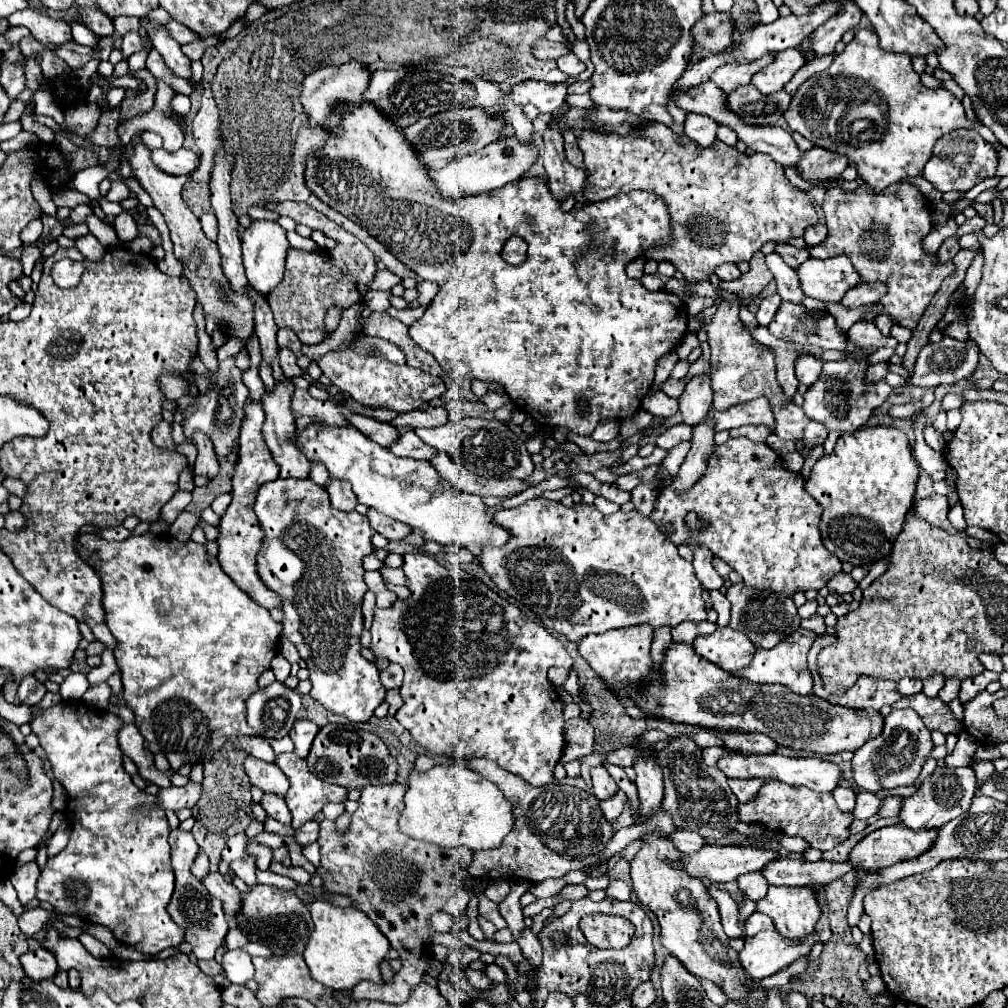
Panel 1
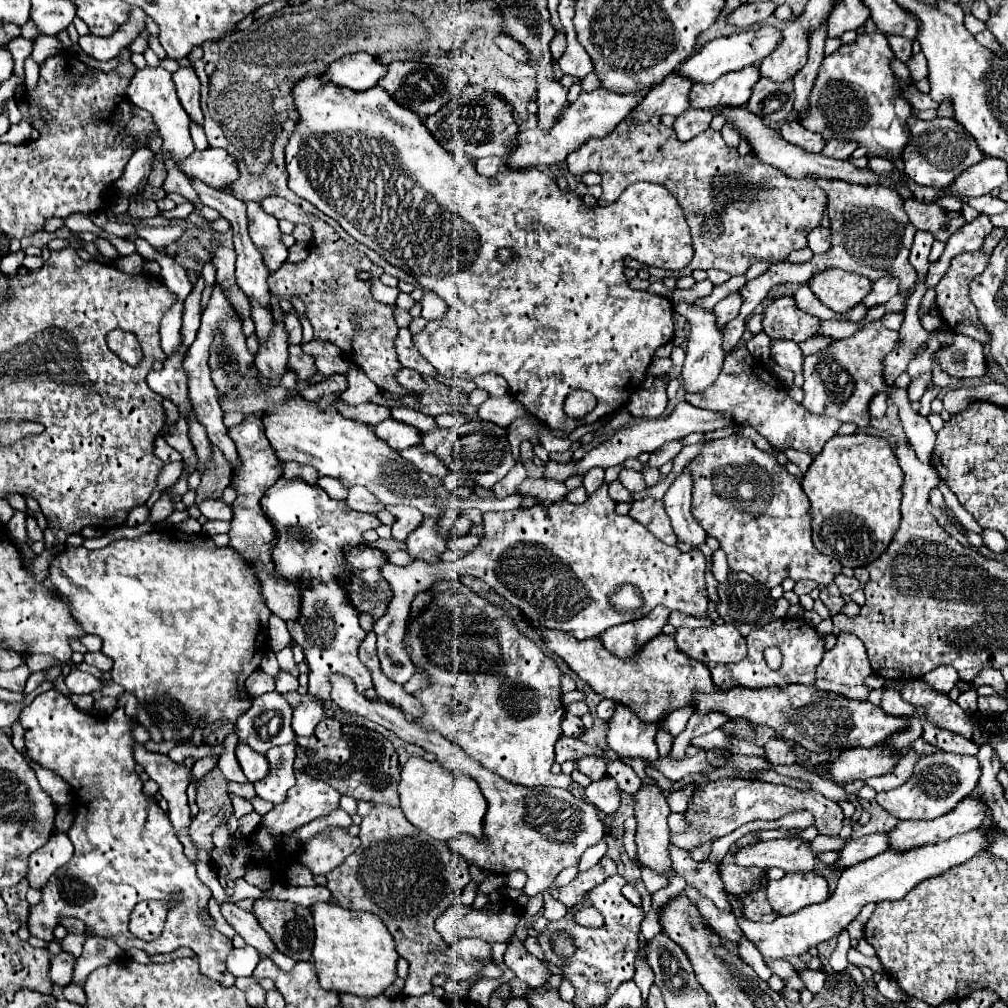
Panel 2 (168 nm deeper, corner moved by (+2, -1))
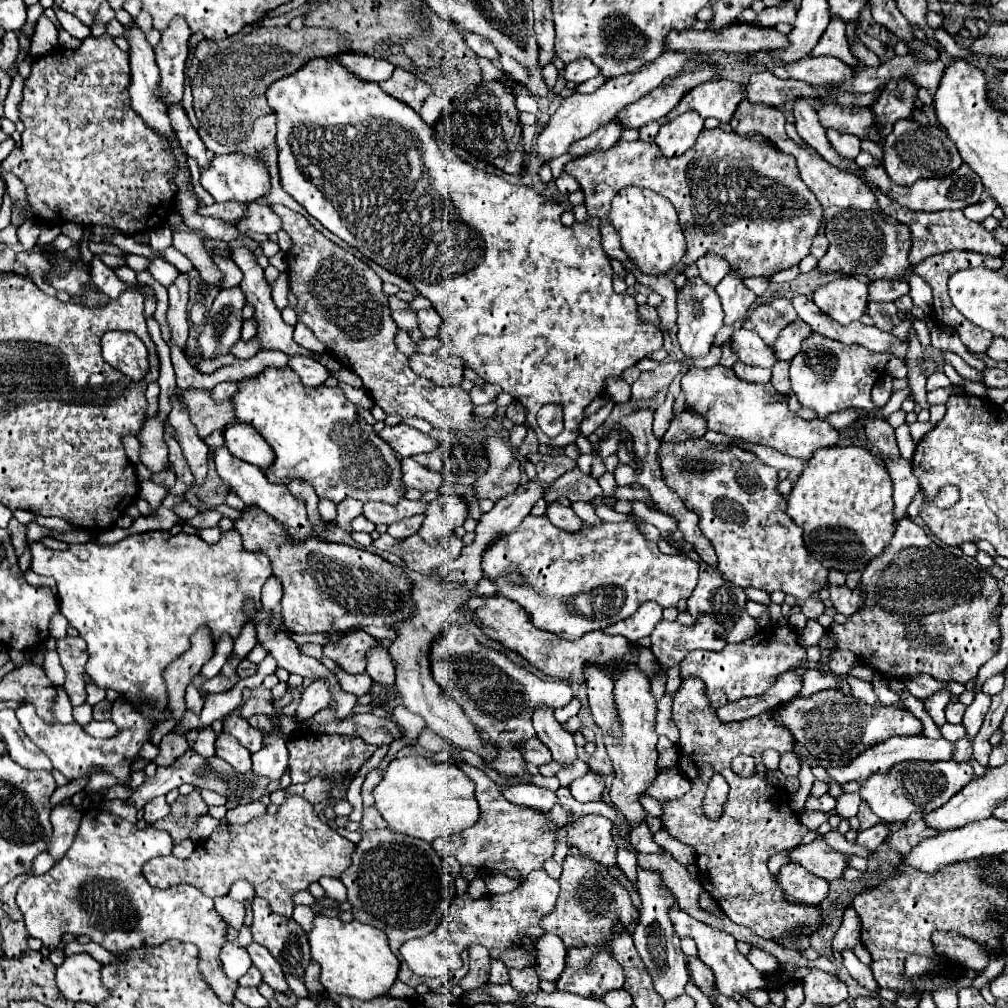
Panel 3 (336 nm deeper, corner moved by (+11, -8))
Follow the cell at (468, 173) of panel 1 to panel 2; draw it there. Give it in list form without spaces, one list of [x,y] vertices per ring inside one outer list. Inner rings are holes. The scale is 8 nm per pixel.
[[[599,87],[591,93],[581,93],[571,105],[567,105],[567,109],[561,111],[561,117],[557,117],[557,125],[553,125],[553,129],[529,129],[529,131],[521,131],[517,135],[517,149],[509,155],[511,159],[511,169],[525,169],[531,165],[553,165],[559,161],[565,161],[569,153],[577,151],[585,141],[593,139],[593,137],[605,137],[607,133],[611,133],[619,121],[623,121],[641,101],[641,97],[645,97],[647,93],[609,93],[609,89]]]

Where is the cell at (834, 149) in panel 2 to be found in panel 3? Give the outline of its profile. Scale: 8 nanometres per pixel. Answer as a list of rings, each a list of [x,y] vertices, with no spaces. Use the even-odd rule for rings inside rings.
[[[828,130],[826,132],[832,148],[836,150],[836,154],[840,158],[846,158],[846,160],[854,160],[858,154],[860,154],[860,138],[856,136],[848,136],[848,134],[840,134],[836,130]]]

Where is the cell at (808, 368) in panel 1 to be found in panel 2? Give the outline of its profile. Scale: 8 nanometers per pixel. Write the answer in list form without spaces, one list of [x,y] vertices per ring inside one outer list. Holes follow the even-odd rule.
[[[771,341],[771,359],[795,375],[803,373],[803,355],[793,341]]]

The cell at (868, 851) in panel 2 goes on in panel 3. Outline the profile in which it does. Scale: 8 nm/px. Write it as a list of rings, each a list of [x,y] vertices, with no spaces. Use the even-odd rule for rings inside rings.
[[[876,824],[868,830],[862,830],[856,838],[856,844],[868,848],[870,852],[876,852],[878,846],[886,840],[886,836],[888,836],[888,824]]]

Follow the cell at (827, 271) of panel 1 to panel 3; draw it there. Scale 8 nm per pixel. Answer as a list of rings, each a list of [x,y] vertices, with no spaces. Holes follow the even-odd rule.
[[[844,276],[816,288],[812,300],[822,312],[832,316],[836,322],[850,324],[866,312],[868,284],[854,276]]]

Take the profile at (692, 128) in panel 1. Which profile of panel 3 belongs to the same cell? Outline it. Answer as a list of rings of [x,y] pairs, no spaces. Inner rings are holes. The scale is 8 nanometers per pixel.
[[[686,112],[668,124],[664,124],[654,138],[658,148],[664,156],[680,156],[686,150],[690,150],[698,138],[698,134],[704,128],[704,120],[696,116],[696,112]]]

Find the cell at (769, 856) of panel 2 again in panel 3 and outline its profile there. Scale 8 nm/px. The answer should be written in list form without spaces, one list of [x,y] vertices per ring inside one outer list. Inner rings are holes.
[[[826,842],[796,846],[788,854],[790,854],[790,862],[796,862],[802,868],[808,868],[808,872],[820,878],[826,878],[828,882],[840,878],[846,868],[846,856],[832,850]]]

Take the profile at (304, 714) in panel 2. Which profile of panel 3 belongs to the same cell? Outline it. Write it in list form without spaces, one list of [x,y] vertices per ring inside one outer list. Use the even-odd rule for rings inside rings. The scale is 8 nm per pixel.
[[[320,680],[312,682],[304,692],[302,692],[302,698],[300,698],[300,704],[292,716],[292,720],[296,720],[298,724],[310,720],[316,712],[320,712],[322,708],[328,708],[330,700],[328,700],[328,686]]]

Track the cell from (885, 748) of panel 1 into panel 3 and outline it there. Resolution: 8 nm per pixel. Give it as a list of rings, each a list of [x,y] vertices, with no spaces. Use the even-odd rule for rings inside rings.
[[[848,678],[848,684],[850,684],[850,690],[852,690],[852,696],[870,704],[870,706],[876,706],[878,704],[878,696],[874,692],[874,686],[870,682],[862,682],[862,680],[850,680]]]

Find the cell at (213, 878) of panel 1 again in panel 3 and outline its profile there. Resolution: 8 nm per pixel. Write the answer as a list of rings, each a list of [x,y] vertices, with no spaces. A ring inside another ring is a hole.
[[[252,942],[252,944],[246,946],[246,952],[250,954],[252,964],[262,972],[264,982],[266,982],[268,986],[272,986],[276,992],[284,992],[290,1000],[296,1000],[296,996],[290,992],[290,988],[288,988],[286,982],[284,982],[284,974],[282,974],[280,964],[278,964],[276,958],[268,952],[268,948],[264,948],[264,946],[258,944],[258,942]]]

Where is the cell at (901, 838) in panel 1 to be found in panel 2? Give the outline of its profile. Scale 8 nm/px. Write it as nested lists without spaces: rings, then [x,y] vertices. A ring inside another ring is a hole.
[[[969,795],[945,817],[935,817],[933,821],[901,821],[893,831],[889,831],[889,847],[907,851],[919,845],[947,841],[949,837],[977,829],[977,825],[981,827],[983,819],[989,815],[989,805],[985,805],[977,795]]]

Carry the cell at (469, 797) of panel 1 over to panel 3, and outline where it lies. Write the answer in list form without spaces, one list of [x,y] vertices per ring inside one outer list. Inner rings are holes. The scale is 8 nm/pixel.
[[[406,756],[392,760],[382,782],[374,788],[374,806],[396,832],[434,842],[440,836],[454,836],[472,828],[478,820],[478,804],[474,784],[452,762],[432,764],[422,756]]]

